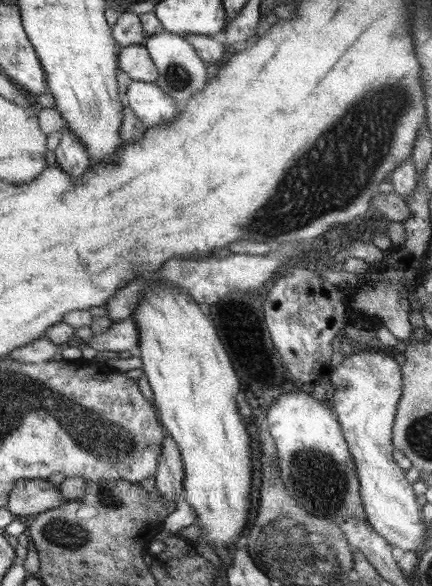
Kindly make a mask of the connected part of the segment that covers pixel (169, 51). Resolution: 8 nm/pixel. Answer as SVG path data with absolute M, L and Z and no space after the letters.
M164 30L153 36L147 36L144 45L148 52L151 53L151 59L154 61L156 68L159 69L159 79L155 82L168 95L176 98L184 104L199 91L204 90L207 81L206 64L195 51L195 47L188 43L184 36Z

